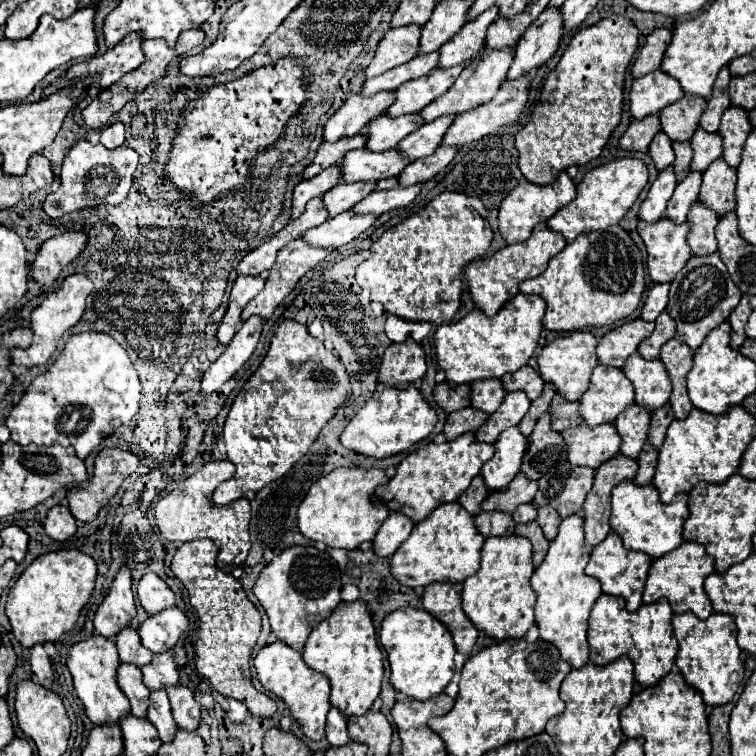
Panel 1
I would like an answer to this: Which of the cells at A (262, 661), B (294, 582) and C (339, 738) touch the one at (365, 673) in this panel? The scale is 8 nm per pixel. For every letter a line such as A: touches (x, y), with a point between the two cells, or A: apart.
A: touches (322, 673)
B: touches (316, 624)
C: touches (340, 709)

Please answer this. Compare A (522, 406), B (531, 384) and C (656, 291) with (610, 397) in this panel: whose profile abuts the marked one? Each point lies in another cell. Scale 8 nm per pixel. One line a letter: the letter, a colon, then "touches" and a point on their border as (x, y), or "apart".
A: apart
B: apart
C: apart

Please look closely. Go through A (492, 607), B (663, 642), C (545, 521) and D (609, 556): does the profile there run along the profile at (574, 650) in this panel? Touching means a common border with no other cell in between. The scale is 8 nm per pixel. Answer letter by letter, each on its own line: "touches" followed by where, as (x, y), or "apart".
A: touches (535, 595)
B: touches (587, 627)
C: touches (557, 530)
D: touches (592, 575)

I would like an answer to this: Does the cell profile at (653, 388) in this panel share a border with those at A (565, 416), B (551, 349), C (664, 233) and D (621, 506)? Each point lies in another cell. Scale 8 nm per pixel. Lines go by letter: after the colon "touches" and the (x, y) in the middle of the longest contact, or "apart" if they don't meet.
A: apart
B: apart
C: apart
D: apart

